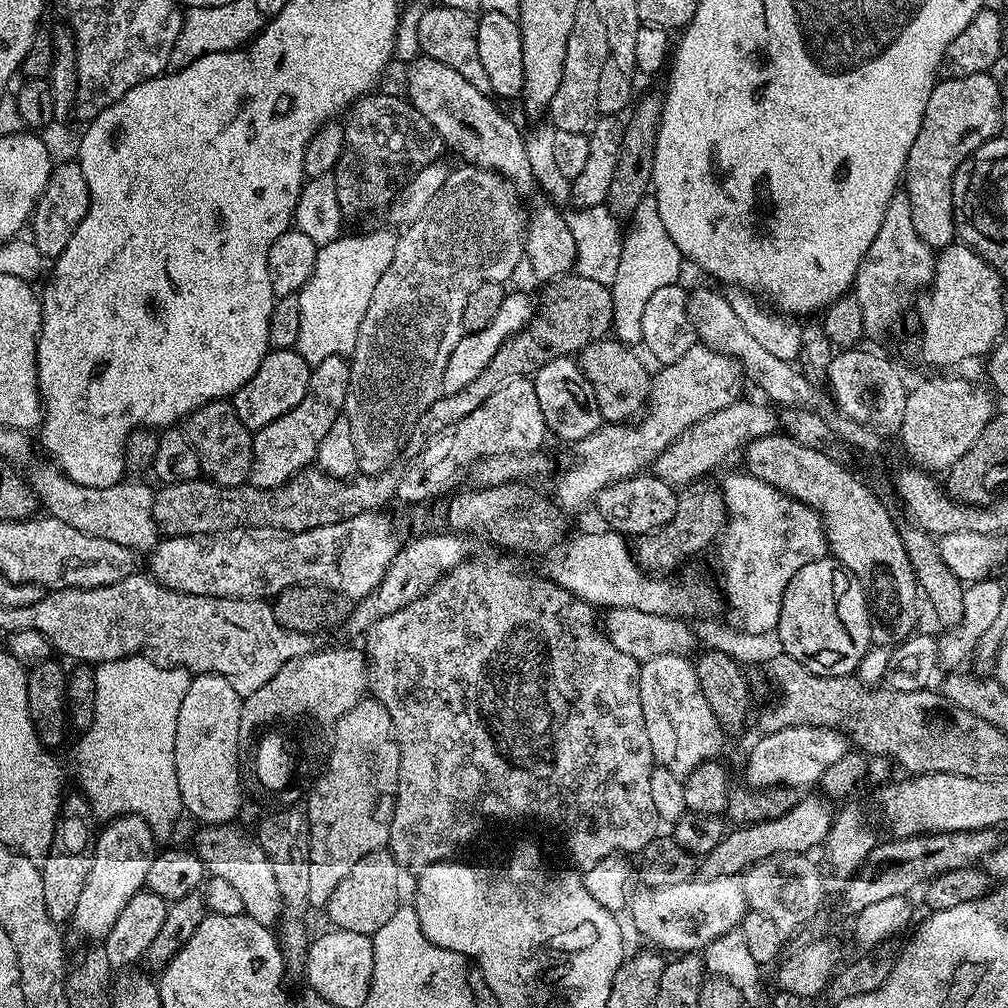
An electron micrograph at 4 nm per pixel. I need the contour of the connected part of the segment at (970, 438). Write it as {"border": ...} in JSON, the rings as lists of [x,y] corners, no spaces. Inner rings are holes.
{"border":[[[936,375],[940,376],[924,380],[909,391],[906,418],[902,418],[898,439],[912,455],[913,465],[928,470],[947,470],[962,458],[962,454],[966,454],[966,450],[970,450],[970,446],[974,446],[974,442],[978,442],[978,434],[982,434],[992,421],[994,409],[991,398],[978,385],[960,376]]]}

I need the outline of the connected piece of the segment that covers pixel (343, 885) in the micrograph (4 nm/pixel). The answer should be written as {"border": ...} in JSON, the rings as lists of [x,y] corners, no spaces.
{"border":[[[391,851],[366,854],[366,858],[362,858],[362,862],[358,862],[358,866],[354,866],[354,870],[350,870],[338,886],[334,886],[334,894],[330,894],[326,905],[329,925],[367,936],[382,930],[382,926],[386,926],[386,922],[390,922],[402,906],[403,900],[400,899],[404,896],[404,875],[404,865],[392,857]]]}

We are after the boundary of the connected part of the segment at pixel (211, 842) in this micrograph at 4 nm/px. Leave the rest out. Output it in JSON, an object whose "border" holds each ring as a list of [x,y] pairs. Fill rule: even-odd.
{"border":[[[231,823],[205,824],[197,827],[194,851],[212,876],[231,882],[234,890],[242,897],[243,915],[254,918],[262,926],[272,928],[281,919],[282,901],[278,882],[274,878],[274,866],[270,858],[244,832],[232,828]]]}

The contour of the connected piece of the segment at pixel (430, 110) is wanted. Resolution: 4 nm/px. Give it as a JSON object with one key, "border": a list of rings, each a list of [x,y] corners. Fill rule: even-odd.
{"border":[[[421,55],[407,65],[407,99],[438,130],[449,149],[457,148],[469,165],[488,168],[524,190],[533,183],[532,167],[528,157],[528,141],[525,133],[507,116],[500,112],[497,101],[485,89],[466,82],[458,70],[450,70],[442,62]]]}

